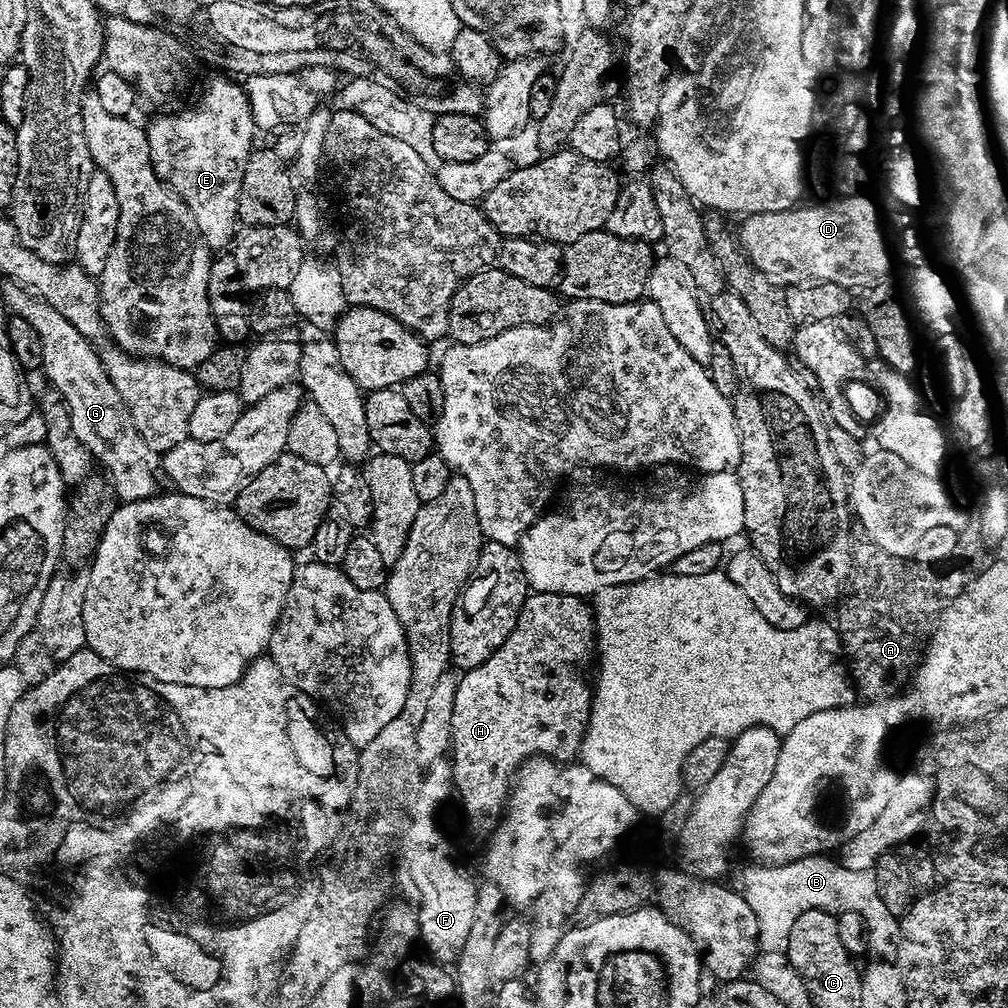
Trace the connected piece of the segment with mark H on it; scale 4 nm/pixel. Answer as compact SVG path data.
M532 592L524 599L524 605L518 614L518 622L514 626L510 638L506 638L506 642L502 642L502 646L498 646L498 650L494 650L494 654L490 654L490 658L486 658L486 662L482 662L482 666L474 666L467 669L457 679L456 693L454 694L454 710L450 714L450 730L452 731L452 746L450 749L452 787L455 795L457 797L460 795L460 808L464 811L464 816L468 819L468 828L474 835L488 838L496 831L500 818L504 815L504 806L508 802L508 789L512 787L512 777L515 776L516 769L529 756L547 756L561 762L572 762L577 759L580 744L584 741L584 735L588 729L588 719L592 709L593 685L590 683L589 677L587 680L576 668L582 667L588 659L593 659L595 646L596 621L587 599L571 596L570 594L562 594L561 592Z

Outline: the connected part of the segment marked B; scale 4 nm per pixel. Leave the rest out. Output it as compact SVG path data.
M828 854L807 856L790 864L766 864L752 866L744 880L742 894L758 918L760 948L765 952L779 952L787 945L794 919L794 910L822 908L847 910L862 914L870 930L868 943L871 955L876 958L892 958L896 955L896 943L900 940L900 922L882 902L878 894L875 871L850 870L839 859L831 860Z

